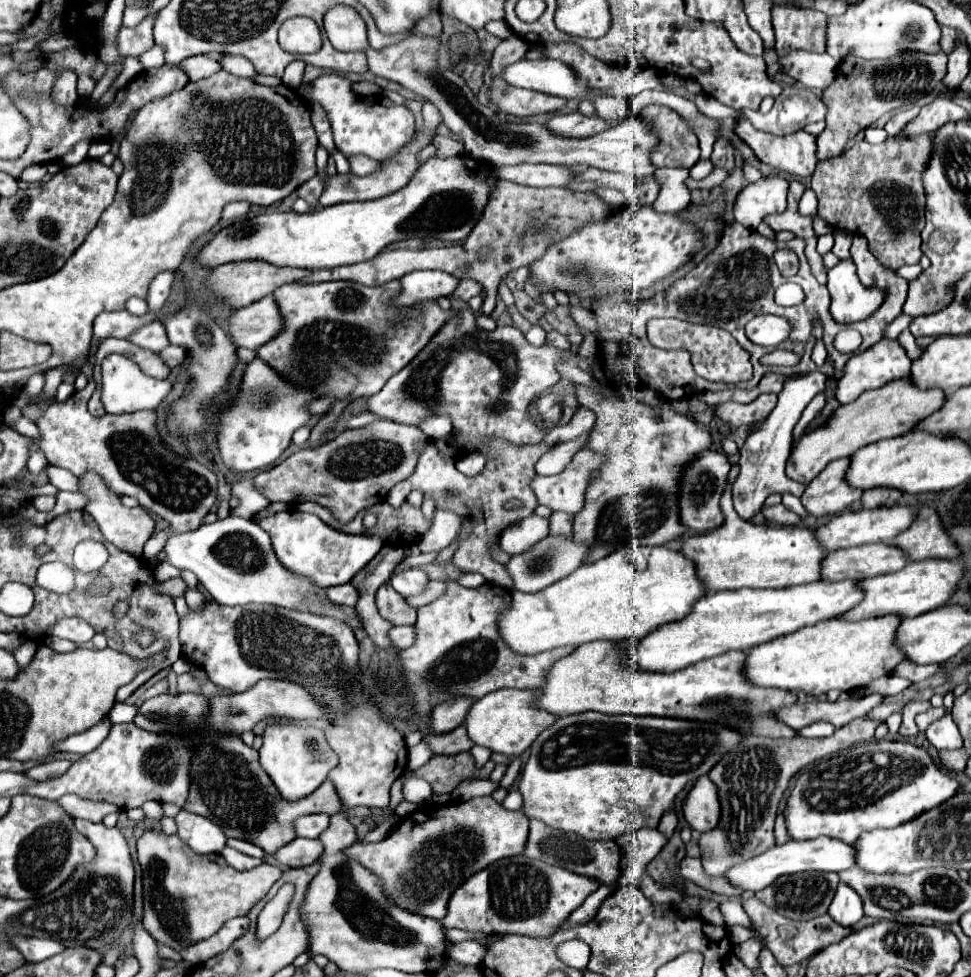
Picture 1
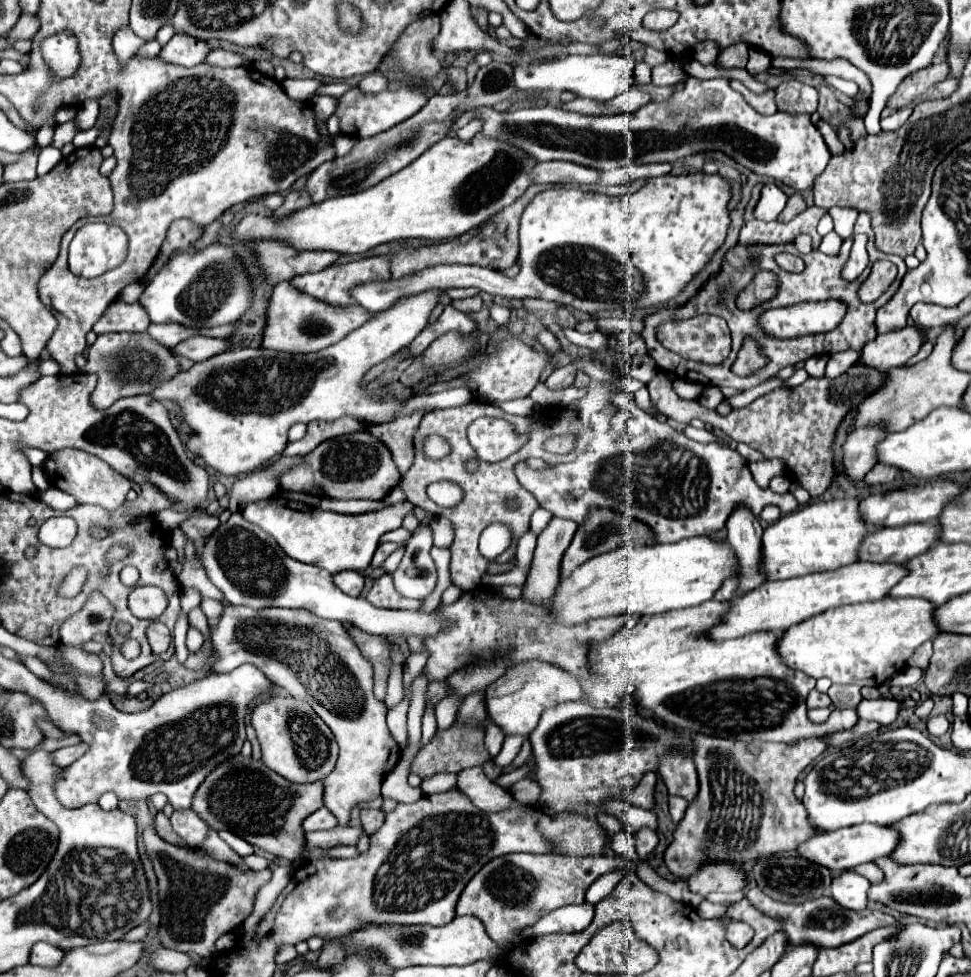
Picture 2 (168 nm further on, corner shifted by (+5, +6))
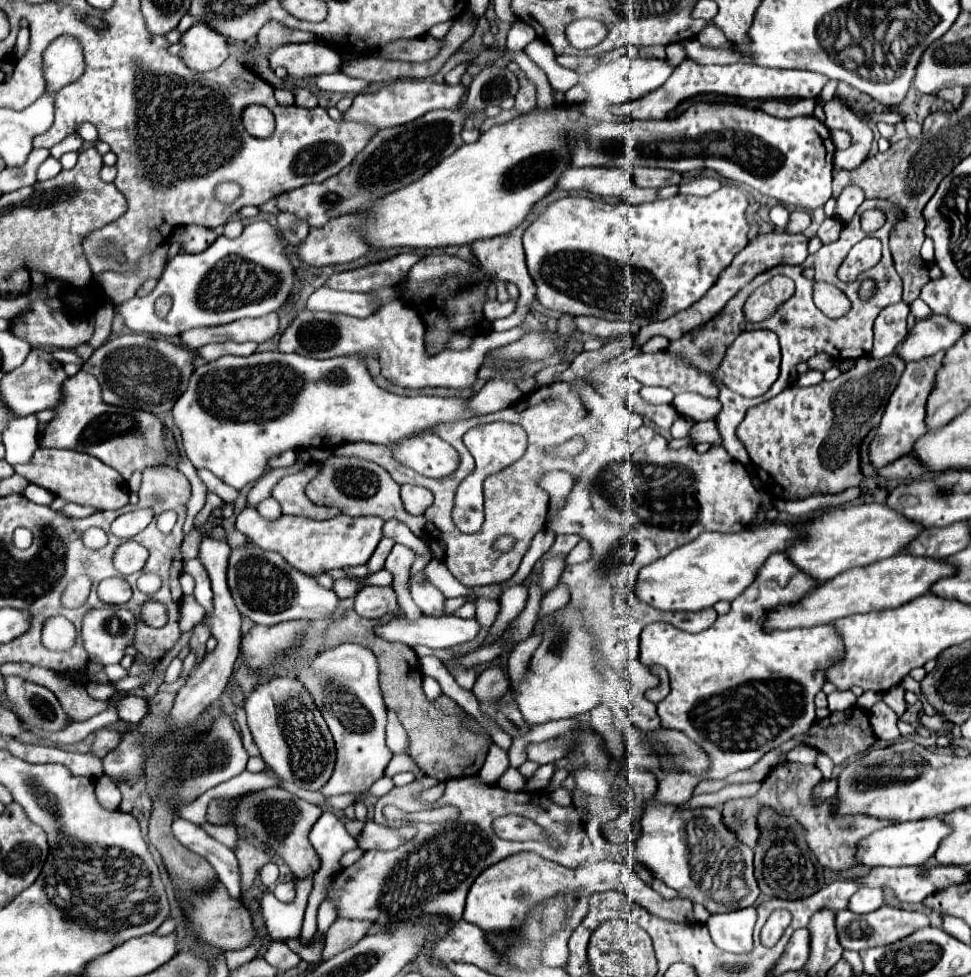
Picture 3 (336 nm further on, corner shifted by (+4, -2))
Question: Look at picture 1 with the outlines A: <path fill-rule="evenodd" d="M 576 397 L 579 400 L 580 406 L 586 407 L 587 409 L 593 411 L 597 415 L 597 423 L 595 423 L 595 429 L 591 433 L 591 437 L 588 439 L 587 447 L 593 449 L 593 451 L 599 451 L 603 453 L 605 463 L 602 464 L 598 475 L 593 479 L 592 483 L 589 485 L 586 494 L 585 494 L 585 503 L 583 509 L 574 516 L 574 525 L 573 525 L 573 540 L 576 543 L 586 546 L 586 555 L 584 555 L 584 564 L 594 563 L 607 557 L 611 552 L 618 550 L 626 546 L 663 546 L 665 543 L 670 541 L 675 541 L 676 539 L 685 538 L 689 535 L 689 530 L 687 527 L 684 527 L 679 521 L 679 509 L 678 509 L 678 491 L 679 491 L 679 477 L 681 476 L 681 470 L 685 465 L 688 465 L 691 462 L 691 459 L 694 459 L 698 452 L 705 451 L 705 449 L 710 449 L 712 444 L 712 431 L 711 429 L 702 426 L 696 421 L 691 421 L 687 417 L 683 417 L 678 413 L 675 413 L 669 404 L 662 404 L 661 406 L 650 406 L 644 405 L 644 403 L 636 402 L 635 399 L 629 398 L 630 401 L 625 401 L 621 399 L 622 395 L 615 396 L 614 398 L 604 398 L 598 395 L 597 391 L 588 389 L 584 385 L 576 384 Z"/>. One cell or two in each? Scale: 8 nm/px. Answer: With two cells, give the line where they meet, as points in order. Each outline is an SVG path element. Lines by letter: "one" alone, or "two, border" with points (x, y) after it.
A: one

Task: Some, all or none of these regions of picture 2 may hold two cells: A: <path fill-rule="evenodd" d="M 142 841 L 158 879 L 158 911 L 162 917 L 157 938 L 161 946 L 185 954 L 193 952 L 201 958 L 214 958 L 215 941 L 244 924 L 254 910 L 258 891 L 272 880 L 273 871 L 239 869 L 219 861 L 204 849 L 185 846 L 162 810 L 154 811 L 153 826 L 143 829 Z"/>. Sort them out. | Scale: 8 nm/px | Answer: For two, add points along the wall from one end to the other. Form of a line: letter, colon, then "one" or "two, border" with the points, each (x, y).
A: two, border (154, 826), (154, 830), (162, 838), (168, 842), (184, 846)

